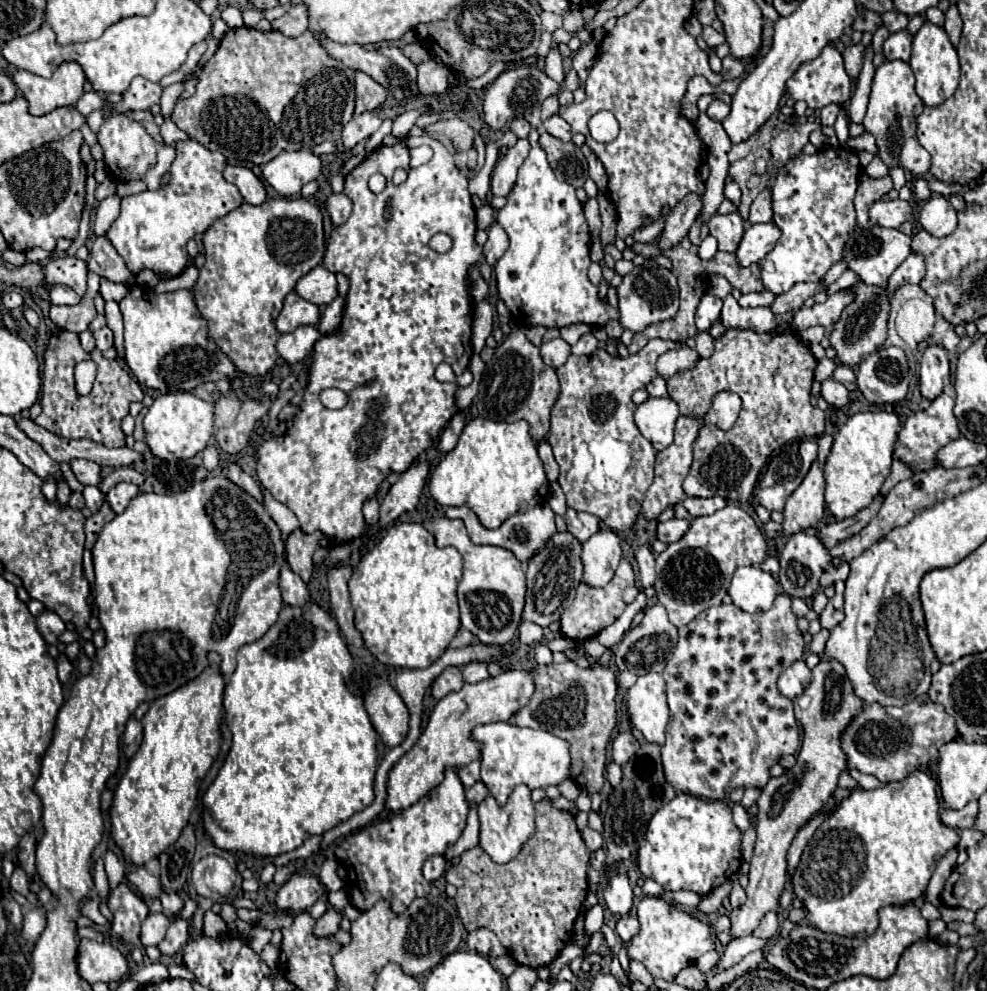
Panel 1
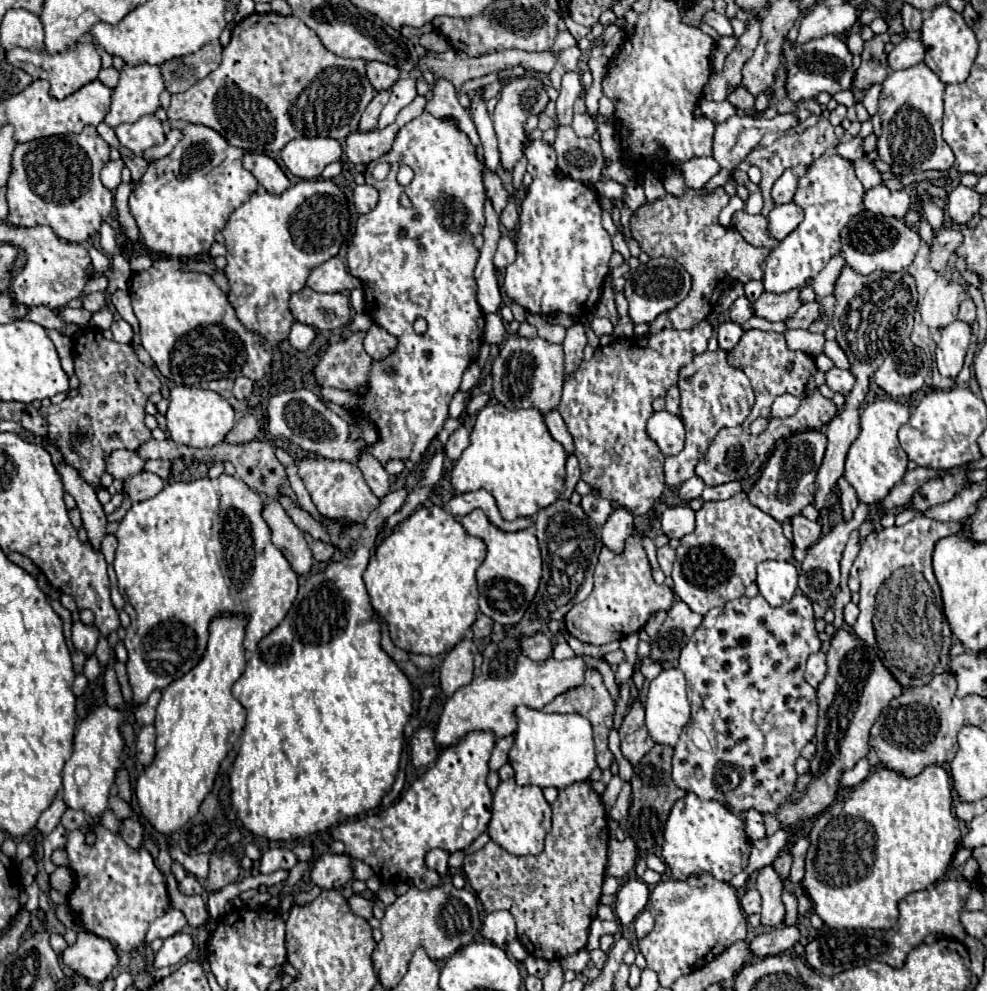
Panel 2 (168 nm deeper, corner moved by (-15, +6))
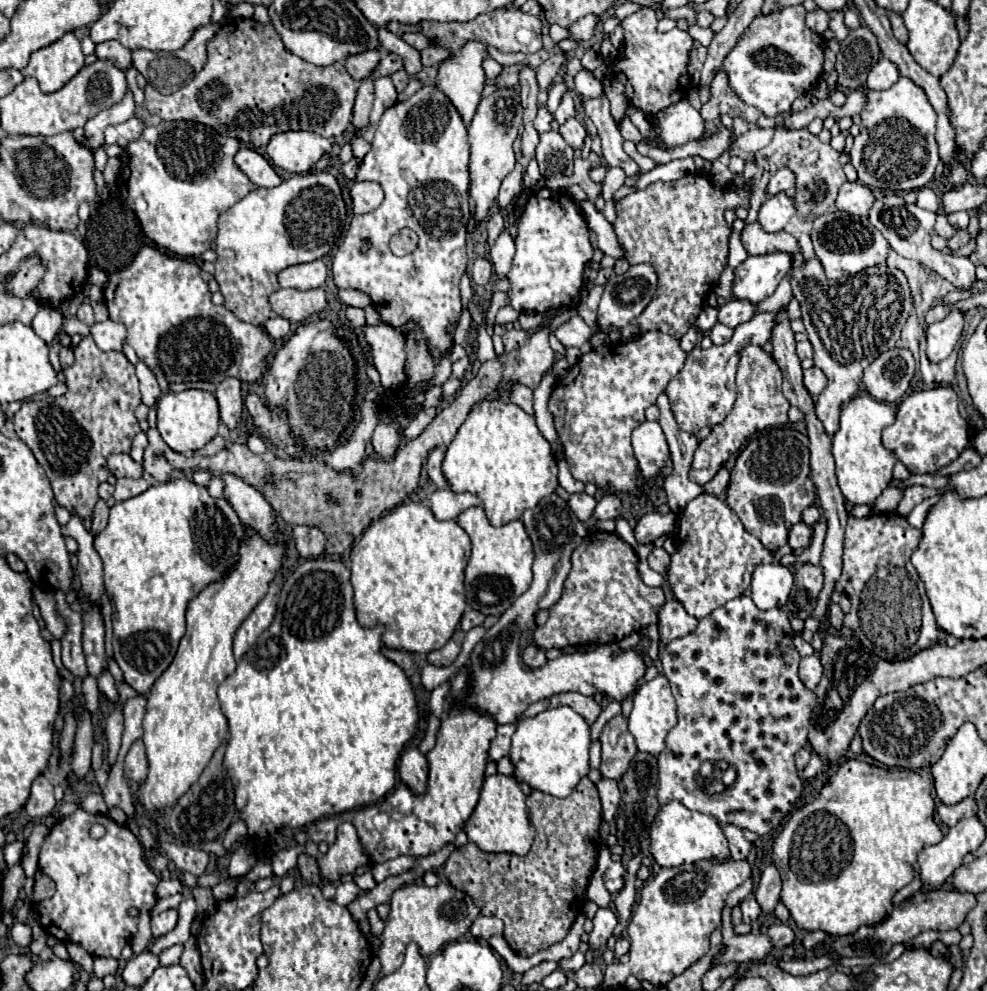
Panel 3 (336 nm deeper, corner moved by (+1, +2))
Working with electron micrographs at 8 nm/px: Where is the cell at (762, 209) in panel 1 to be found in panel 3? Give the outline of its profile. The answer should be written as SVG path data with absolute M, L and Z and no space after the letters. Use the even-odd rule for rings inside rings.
M782 168L782 170L778 170L774 176L772 176L772 180L770 180L770 184L768 184L768 192L770 194L778 194L778 192L786 192L788 188L794 188L794 172L790 170L790 168Z

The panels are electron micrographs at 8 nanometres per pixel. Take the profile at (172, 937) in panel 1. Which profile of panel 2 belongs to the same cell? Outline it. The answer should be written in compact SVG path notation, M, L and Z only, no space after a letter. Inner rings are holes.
M178 932L164 940L164 946L154 956L154 968L164 968L180 962L192 950L192 936L186 932Z

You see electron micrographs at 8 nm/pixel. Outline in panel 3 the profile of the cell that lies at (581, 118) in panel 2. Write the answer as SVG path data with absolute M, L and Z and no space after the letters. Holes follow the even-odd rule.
M570 118L566 124L562 124L560 134L568 142L568 146L572 146L574 150L582 150L584 148L584 138L588 136L586 128L576 118Z

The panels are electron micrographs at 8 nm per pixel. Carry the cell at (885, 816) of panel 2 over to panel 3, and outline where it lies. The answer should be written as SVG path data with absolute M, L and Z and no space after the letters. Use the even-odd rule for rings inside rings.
M846 760L842 762L836 772L826 780L826 784L822 786L820 794L800 806L798 810L794 810L788 818L788 822L782 826L782 830L778 832L778 836L774 838L774 846L772 846L772 862L776 864L780 878L782 878L782 894L780 900L782 904L790 910L792 920L796 922L796 926L800 930L812 932L812 930L824 930L830 936L848 936L854 934L860 926L872 926L882 922L890 912L892 912L892 896L904 888L906 884L910 884L914 880L914 862L916 862L916 854L920 852L920 848L928 846L928 844L936 844L942 840L942 830L938 828L938 824L934 822L934 798L930 794L932 790L932 780L922 776L920 772L914 770L904 770L904 768L886 768L886 766L874 766L862 760Z

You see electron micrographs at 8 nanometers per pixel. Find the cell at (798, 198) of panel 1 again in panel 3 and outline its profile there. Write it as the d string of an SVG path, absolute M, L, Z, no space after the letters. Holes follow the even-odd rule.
M786 252L748 256L742 264L734 268L734 298L748 300L752 304L762 302L776 290L780 280L788 274L790 264L792 256Z

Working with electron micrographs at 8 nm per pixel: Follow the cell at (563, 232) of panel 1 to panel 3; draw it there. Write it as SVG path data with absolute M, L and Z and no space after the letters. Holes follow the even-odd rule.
M556 190L536 192L518 222L516 256L508 280L512 288L508 292L510 306L518 312L548 312L560 306L574 306L584 286L582 272L586 262L592 260L592 244L588 240L588 228L574 200Z

